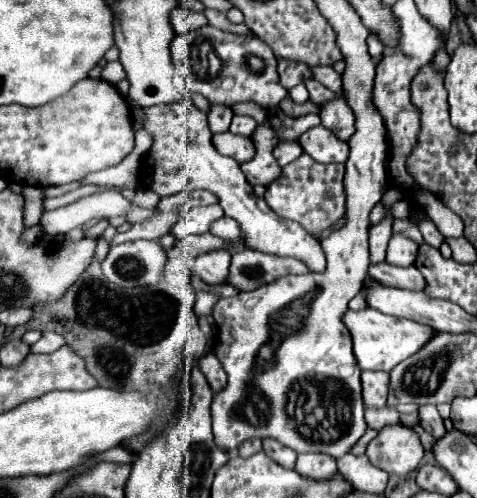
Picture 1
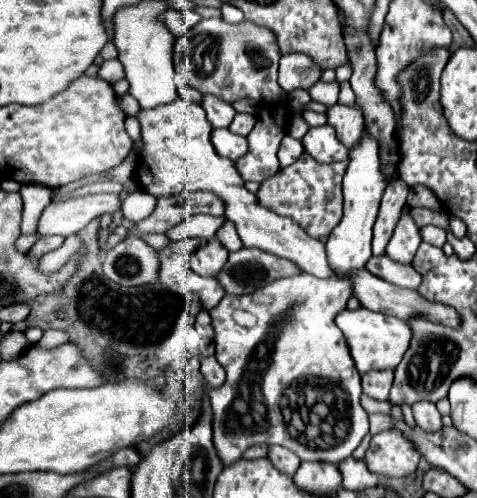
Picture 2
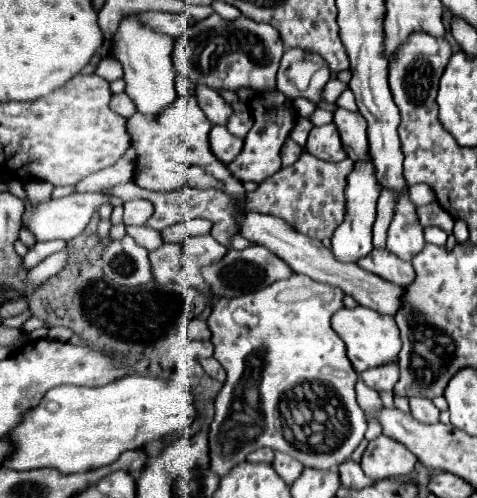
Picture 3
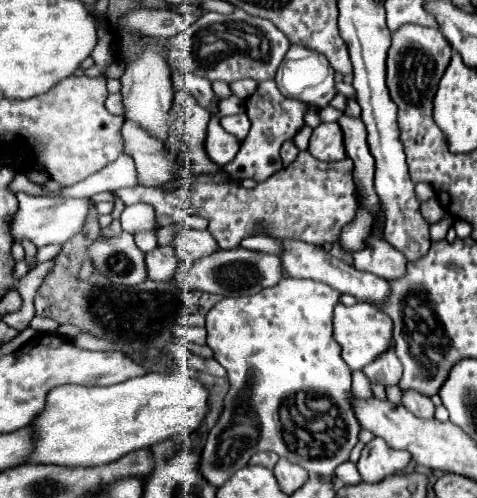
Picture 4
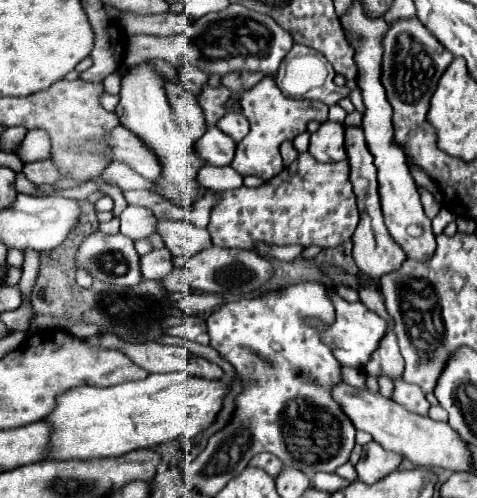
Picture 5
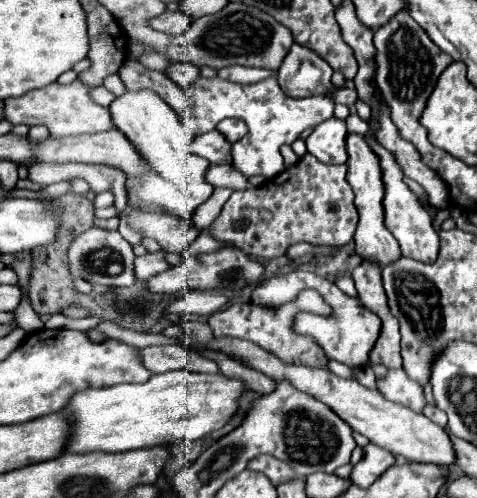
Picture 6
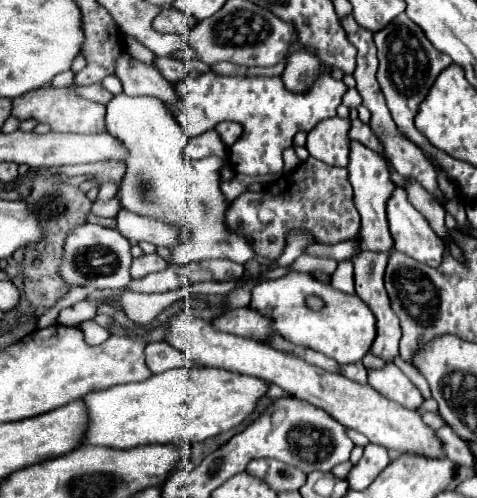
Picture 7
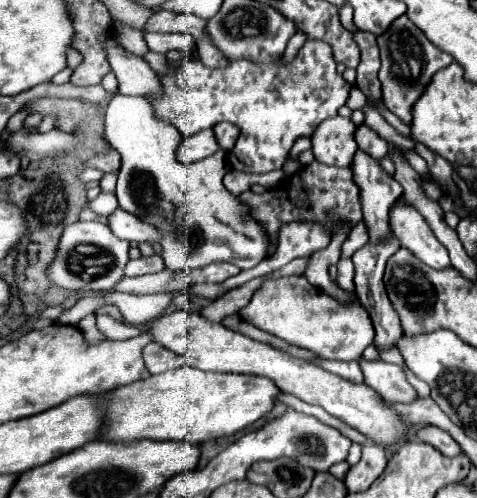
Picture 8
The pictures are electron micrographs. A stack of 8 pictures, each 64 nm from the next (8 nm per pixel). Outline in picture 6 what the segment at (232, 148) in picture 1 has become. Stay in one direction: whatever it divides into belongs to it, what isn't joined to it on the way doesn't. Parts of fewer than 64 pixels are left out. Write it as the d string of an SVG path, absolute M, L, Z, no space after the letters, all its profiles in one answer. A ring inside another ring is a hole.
M218 130L196 136L190 144L190 152L194 156L210 160L210 164L230 164L232 160L232 146Z

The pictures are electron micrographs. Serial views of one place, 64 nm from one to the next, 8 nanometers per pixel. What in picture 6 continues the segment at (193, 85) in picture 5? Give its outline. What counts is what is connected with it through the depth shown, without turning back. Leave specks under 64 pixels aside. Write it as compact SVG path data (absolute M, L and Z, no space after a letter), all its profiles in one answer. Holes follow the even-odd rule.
M170 62L166 68L166 76L176 84L180 84L182 88L188 88L198 78L198 74L200 70L188 62Z

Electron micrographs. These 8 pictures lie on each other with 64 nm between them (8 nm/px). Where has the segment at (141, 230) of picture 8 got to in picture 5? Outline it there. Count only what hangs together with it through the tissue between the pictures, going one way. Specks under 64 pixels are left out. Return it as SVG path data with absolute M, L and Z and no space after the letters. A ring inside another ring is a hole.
M156 220L156 234L162 236L166 248L174 256L190 258L196 252L210 248L210 234L208 230L196 228L190 220Z

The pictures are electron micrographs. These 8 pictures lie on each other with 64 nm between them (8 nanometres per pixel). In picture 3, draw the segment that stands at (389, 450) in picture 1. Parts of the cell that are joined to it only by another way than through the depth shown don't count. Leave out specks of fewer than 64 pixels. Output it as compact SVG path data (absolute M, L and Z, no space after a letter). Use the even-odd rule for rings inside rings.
M378 436L368 442L368 448L362 454L360 466L368 478L384 480L384 478L400 478L408 476L416 464L416 456L408 452L396 440L388 436Z

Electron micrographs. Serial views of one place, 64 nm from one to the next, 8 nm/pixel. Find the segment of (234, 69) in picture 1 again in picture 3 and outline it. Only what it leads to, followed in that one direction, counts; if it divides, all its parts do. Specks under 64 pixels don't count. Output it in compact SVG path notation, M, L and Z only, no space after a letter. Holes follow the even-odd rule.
M210 14L174 40L172 62L178 74L214 90L238 90L240 86L250 86L254 92L264 92L266 88L272 90L276 86L276 72L282 54L284 42L270 24L248 20L246 16L224 20L218 14Z

